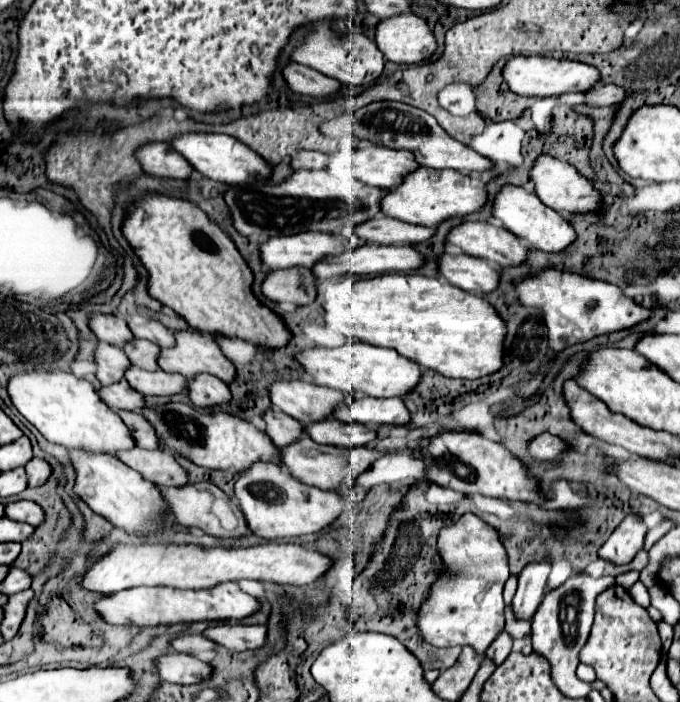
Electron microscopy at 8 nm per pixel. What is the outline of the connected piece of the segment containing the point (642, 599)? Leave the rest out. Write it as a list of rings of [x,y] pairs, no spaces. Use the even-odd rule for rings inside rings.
[[[637,581],[637,583],[631,587],[629,595],[633,597],[633,601],[635,601],[635,603],[639,603],[639,605],[641,605],[641,607],[645,607],[645,609],[651,605],[649,591],[647,591],[647,587],[645,587],[641,581]]]

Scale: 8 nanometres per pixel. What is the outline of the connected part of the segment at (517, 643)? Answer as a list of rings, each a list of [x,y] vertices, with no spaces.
[[[512,605],[505,606],[505,631],[514,639],[512,651],[521,652],[525,639],[531,636],[531,622],[518,620],[512,610]]]

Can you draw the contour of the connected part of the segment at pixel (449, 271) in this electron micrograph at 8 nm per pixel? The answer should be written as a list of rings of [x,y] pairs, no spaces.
[[[441,255],[441,279],[477,295],[487,295],[499,287],[499,267],[469,255]]]

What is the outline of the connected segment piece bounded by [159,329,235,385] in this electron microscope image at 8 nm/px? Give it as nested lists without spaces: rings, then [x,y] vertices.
[[[175,331],[177,345],[161,349],[159,367],[167,373],[181,373],[193,379],[199,373],[209,373],[223,379],[227,385],[233,381],[235,365],[223,355],[213,337],[199,331]]]

